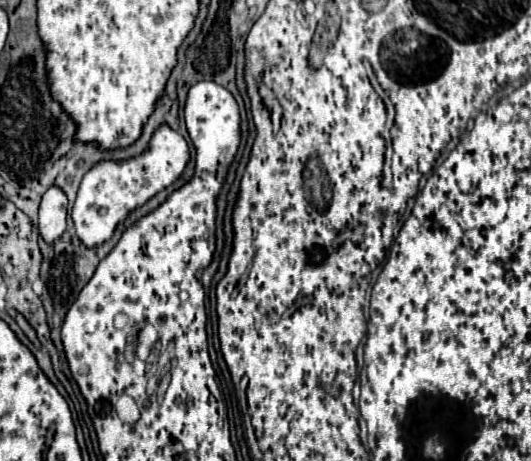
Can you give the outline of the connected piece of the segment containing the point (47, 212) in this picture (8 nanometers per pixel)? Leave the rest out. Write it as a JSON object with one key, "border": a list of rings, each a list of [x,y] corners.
{"border":[[[49,188],[39,206],[39,234],[47,244],[57,242],[67,228],[67,196],[59,188]]]}

